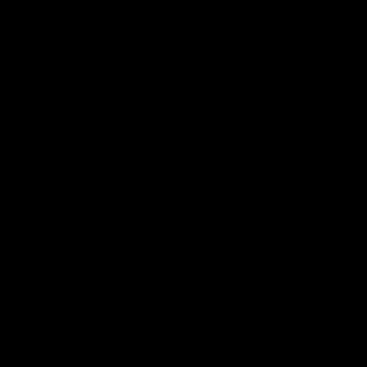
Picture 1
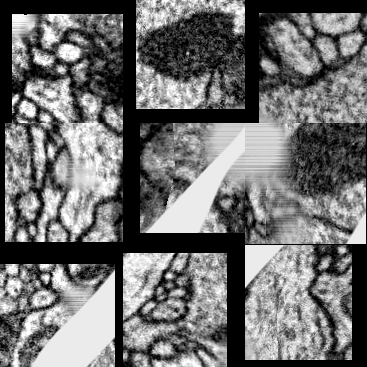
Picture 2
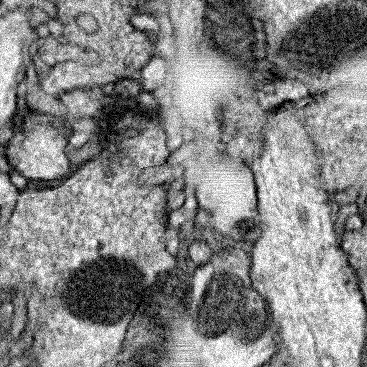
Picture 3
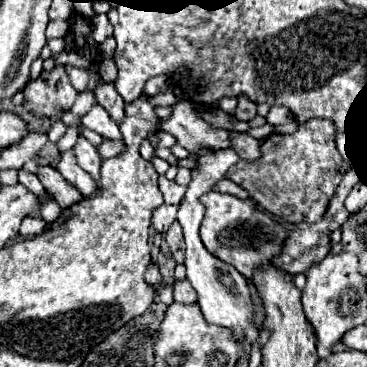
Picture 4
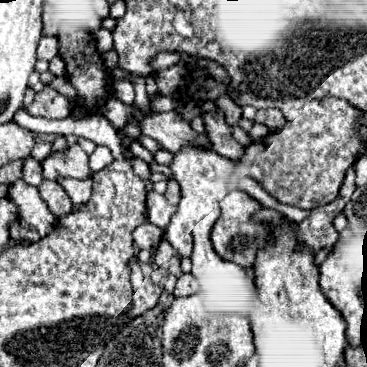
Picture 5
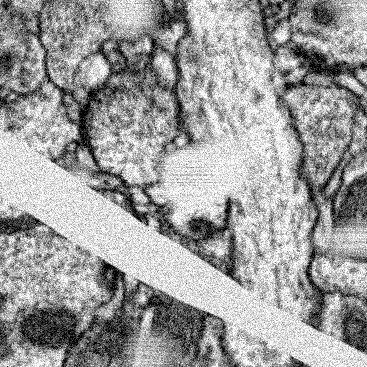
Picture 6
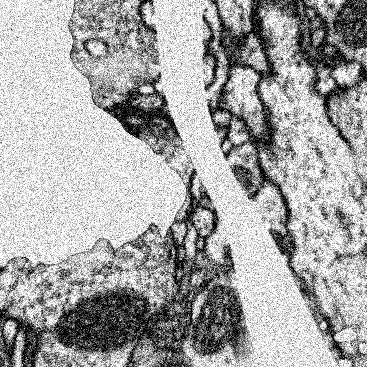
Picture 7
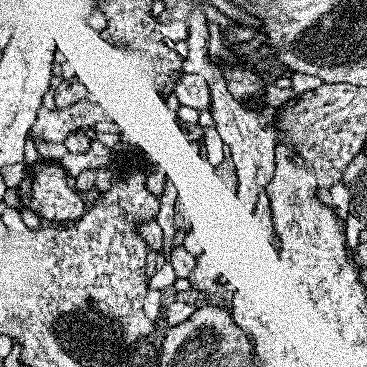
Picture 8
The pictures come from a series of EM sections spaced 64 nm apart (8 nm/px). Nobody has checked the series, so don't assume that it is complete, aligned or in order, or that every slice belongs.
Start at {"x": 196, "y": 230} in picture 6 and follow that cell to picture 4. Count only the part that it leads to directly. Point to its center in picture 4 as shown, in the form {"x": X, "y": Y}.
{"x": 235, "y": 230}

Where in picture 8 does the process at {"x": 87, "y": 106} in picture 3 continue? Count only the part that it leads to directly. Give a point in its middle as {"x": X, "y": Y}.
{"x": 76, "y": 144}

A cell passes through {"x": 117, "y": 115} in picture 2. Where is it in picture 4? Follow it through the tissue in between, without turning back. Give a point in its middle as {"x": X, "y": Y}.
{"x": 249, "y": 149}

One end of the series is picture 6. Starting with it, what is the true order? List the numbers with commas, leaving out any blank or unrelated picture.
6, 7, 3, 8, 2, 5, 4

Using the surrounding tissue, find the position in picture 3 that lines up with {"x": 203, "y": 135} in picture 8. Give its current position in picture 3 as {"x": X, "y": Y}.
{"x": 164, "y": 122}

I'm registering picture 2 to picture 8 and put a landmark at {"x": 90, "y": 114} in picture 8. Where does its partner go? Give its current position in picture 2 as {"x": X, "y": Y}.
{"x": 192, "y": 329}

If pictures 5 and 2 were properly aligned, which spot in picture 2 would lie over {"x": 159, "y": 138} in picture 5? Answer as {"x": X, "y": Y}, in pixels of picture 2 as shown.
{"x": 63, "y": 119}

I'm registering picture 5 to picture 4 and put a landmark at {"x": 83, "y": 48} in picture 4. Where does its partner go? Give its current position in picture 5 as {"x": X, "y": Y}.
{"x": 77, "y": 66}

